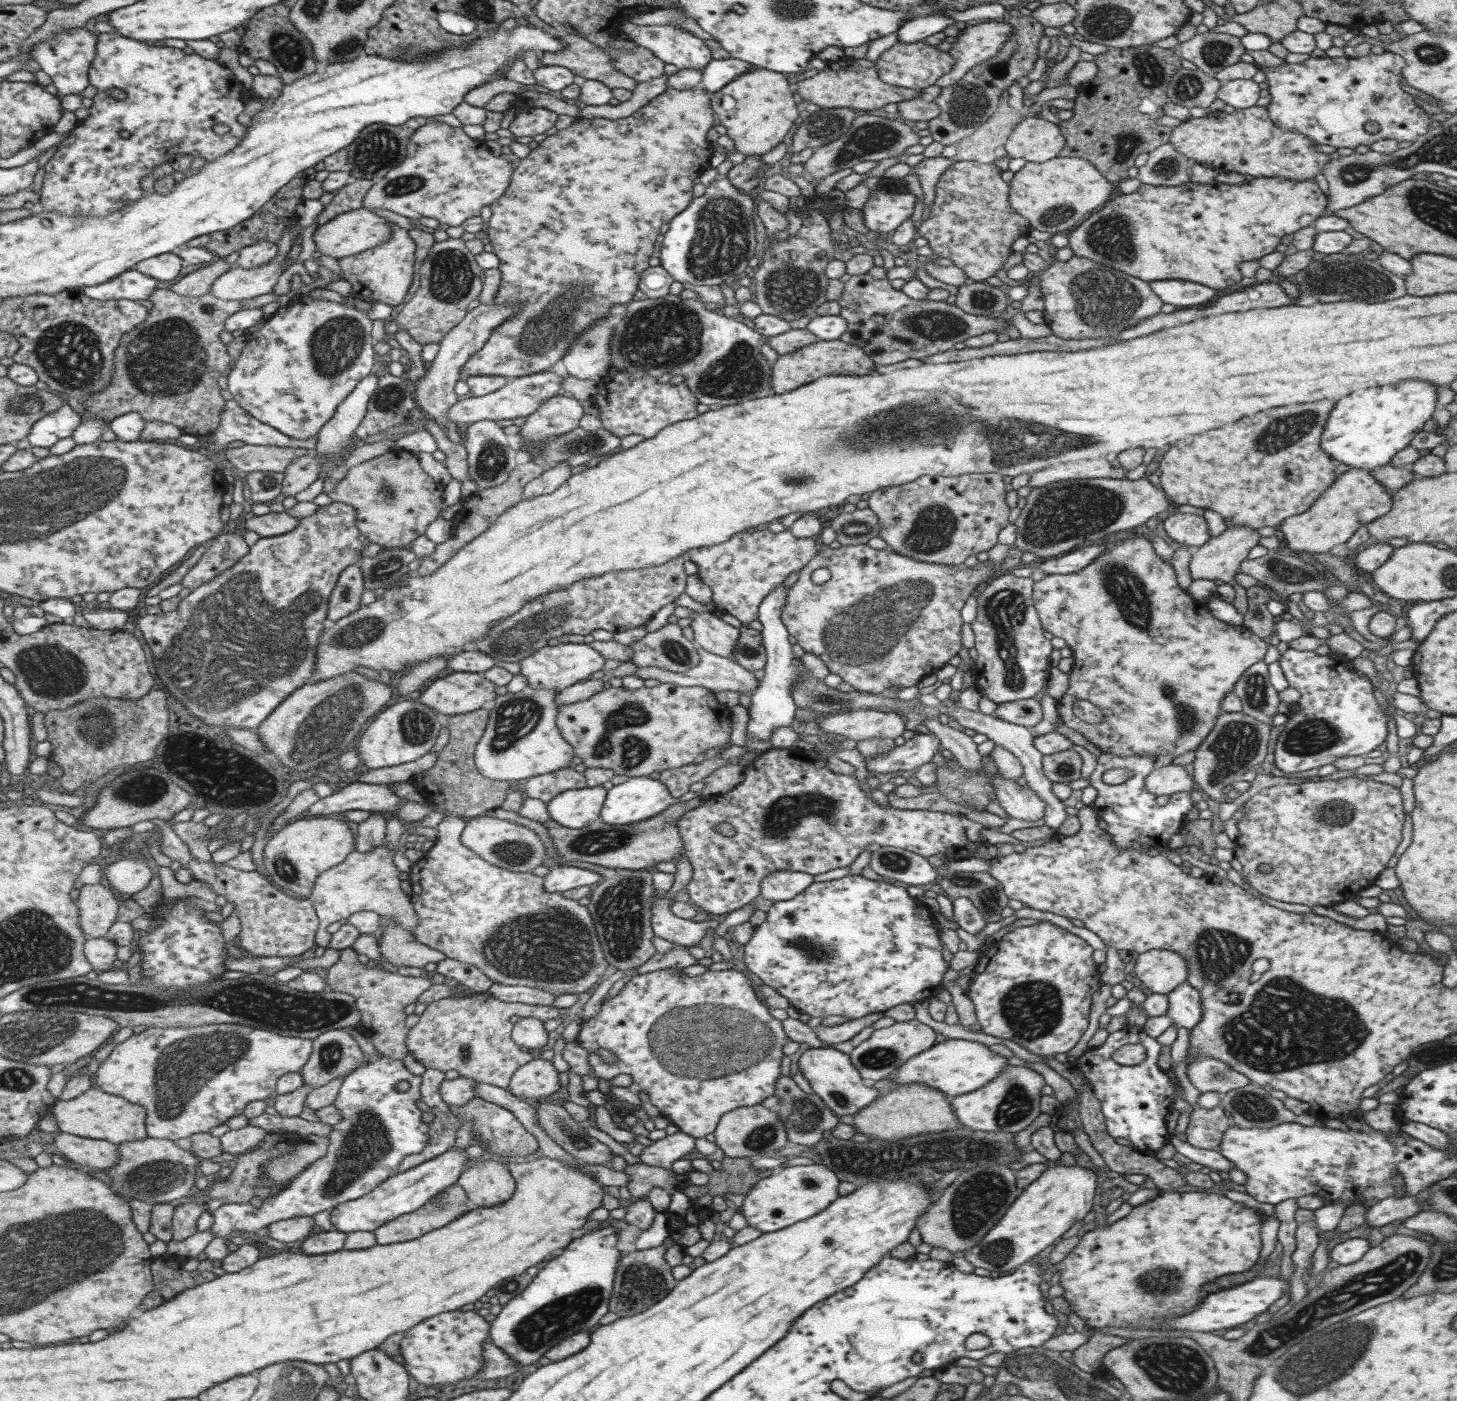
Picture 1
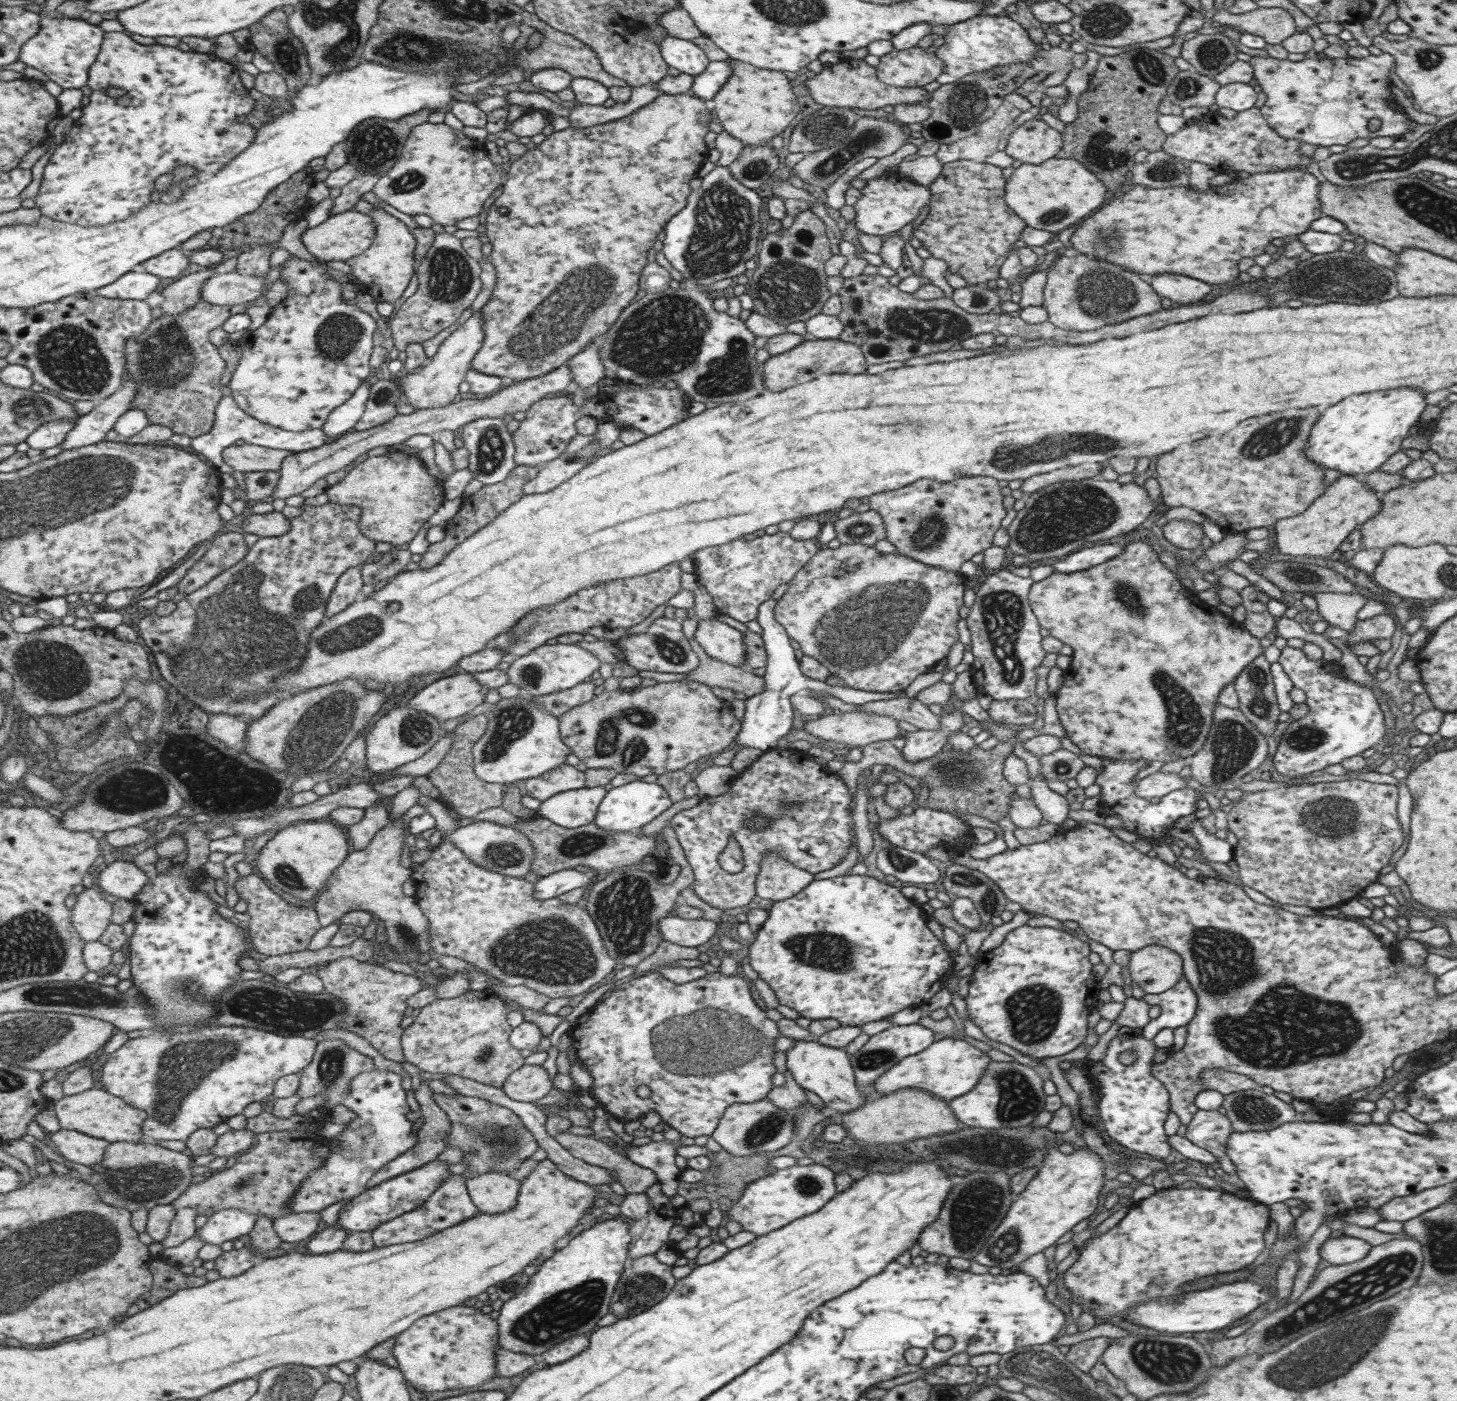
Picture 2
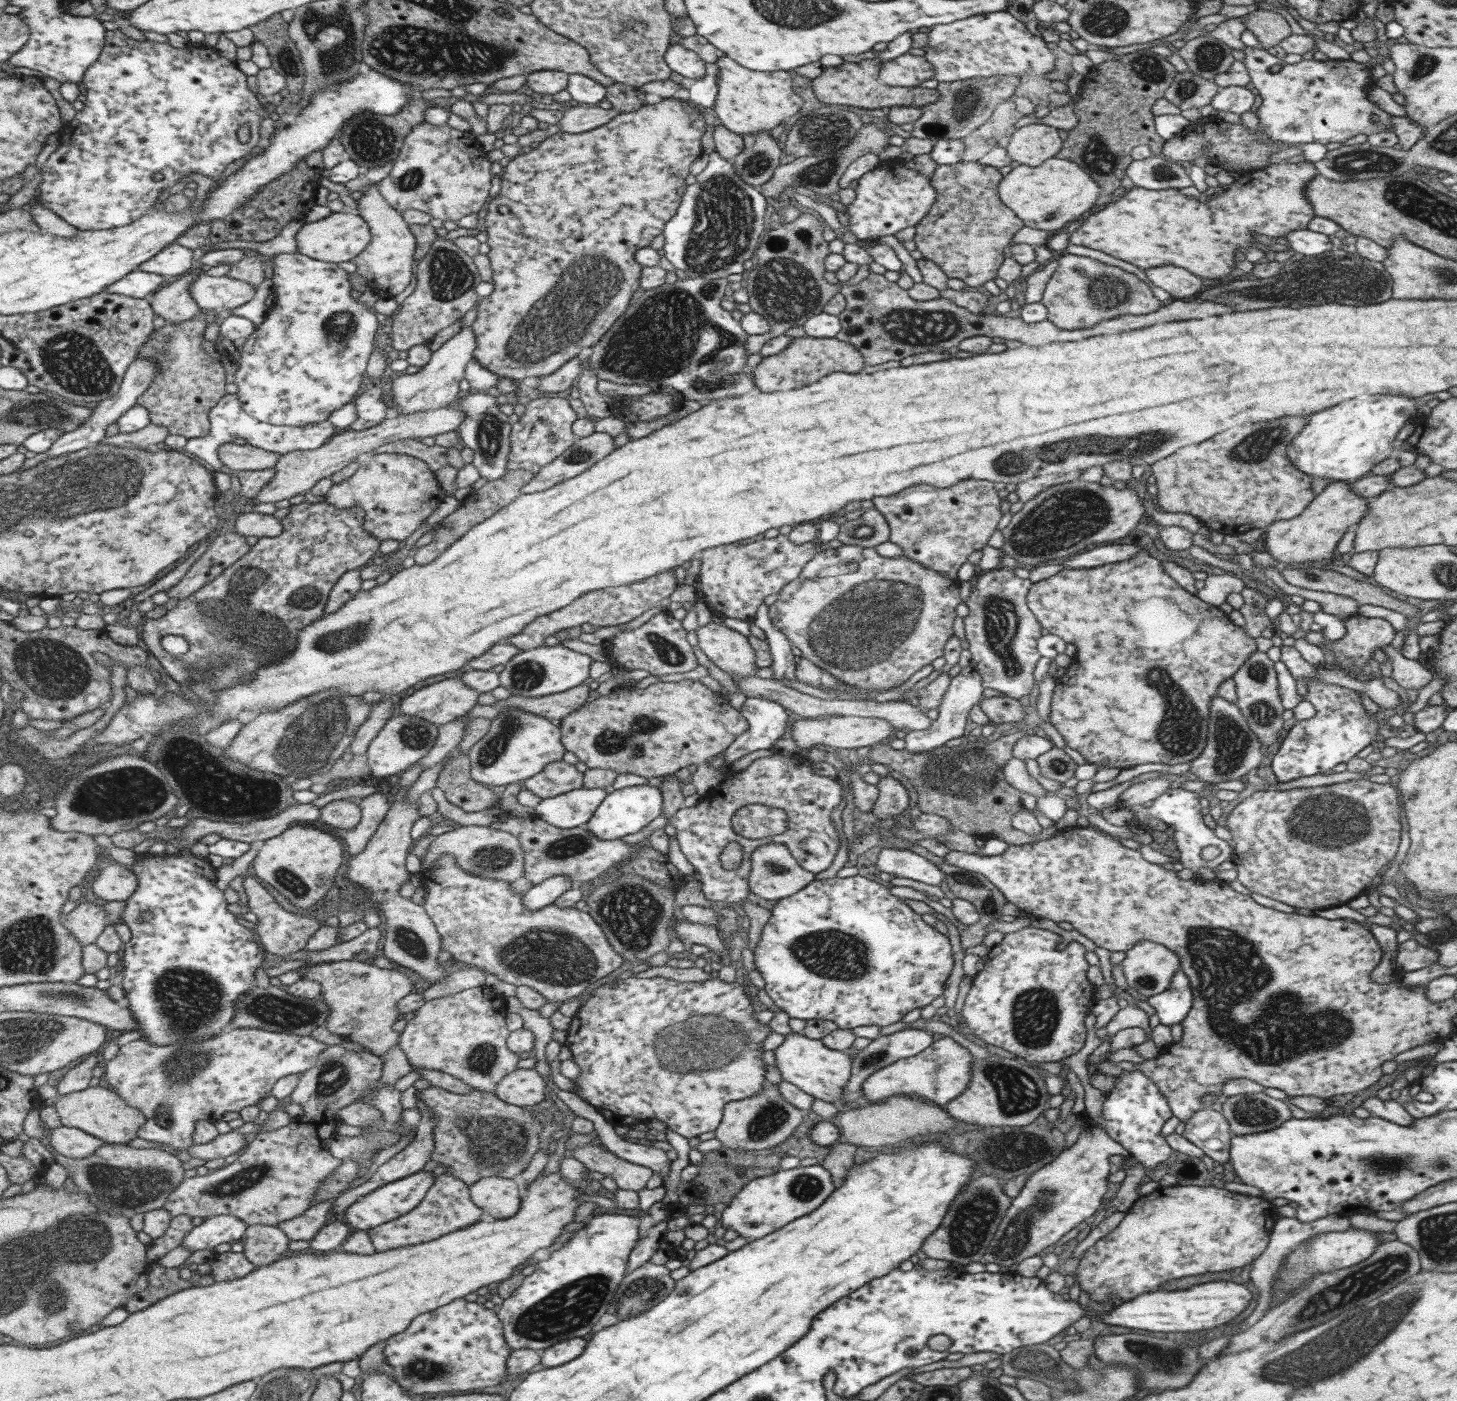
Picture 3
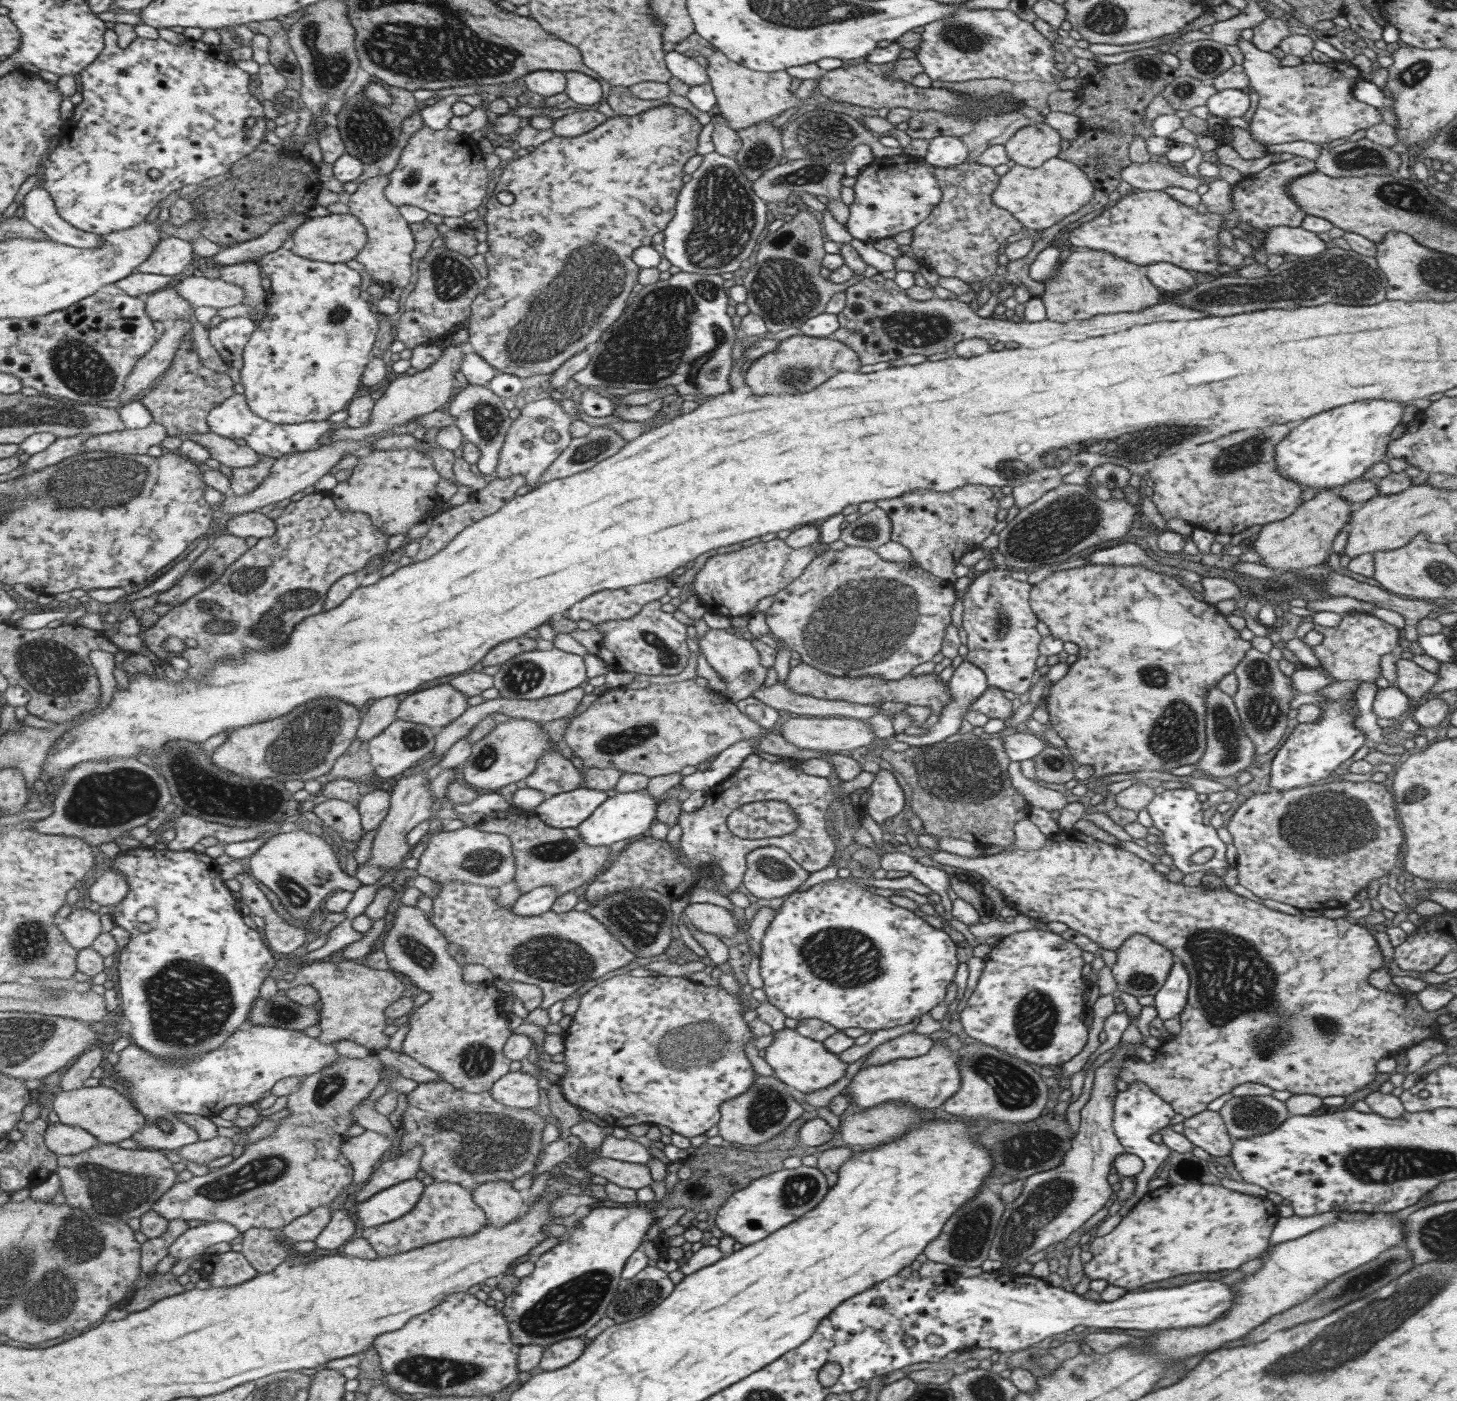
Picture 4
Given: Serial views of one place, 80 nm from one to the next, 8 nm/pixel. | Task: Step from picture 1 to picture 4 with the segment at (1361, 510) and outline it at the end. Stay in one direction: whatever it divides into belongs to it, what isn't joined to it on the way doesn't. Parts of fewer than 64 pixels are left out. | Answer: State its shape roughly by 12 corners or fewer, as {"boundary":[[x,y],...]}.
{"boundary":[[1318,490],[1249,541],[1261,564],[1325,561],[1355,504]]}

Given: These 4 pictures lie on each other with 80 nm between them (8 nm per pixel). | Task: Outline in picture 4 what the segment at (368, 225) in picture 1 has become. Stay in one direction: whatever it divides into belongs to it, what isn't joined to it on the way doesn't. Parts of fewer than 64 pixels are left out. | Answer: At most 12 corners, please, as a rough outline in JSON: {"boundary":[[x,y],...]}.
{"boundary":[[355,216],[309,219],[291,238],[293,253],[345,263],[368,243]]}

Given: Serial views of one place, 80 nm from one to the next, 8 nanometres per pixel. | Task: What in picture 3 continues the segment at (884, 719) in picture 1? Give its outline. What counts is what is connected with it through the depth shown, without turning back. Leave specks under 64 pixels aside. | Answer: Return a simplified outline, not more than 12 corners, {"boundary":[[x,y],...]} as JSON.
{"boundary":[[827,715],[795,720],[792,742],[858,749],[898,729],[875,718]]}

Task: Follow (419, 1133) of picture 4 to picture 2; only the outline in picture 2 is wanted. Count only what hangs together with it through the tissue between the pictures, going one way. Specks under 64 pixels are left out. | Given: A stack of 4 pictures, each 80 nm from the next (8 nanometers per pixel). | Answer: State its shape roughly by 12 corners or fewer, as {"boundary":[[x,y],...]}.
{"boundary":[[433,1092],[465,1179],[511,1176],[538,1148],[511,1109]]}

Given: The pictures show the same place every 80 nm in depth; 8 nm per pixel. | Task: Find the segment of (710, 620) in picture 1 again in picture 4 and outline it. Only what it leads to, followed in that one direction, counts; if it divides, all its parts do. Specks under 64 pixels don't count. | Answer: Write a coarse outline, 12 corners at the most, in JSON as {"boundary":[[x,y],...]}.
{"boundary":[[709,629],[698,646],[734,705],[763,685],[750,639]]}

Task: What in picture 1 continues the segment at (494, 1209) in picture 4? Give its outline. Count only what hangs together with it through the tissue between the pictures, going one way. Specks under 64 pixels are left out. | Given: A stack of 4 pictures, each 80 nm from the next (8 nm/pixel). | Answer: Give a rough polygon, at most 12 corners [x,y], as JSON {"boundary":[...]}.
{"boundary":[[473,1161],[456,1184],[473,1207],[509,1200],[507,1164]]}

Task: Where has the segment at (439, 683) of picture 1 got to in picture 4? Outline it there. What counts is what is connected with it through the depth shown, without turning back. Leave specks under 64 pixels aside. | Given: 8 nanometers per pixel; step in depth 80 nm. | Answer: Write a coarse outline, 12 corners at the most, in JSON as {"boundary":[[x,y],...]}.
{"boundary":[[441,684],[400,698],[396,720],[436,730],[469,706]]}

